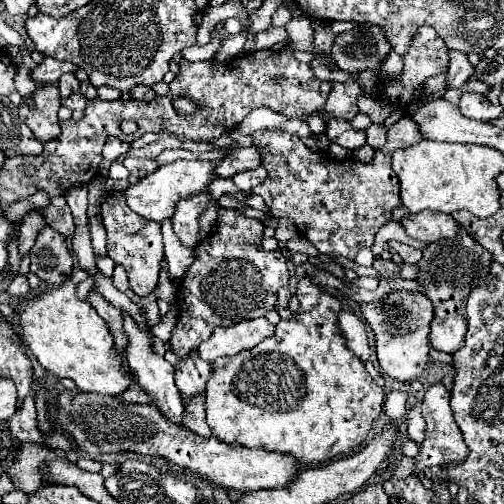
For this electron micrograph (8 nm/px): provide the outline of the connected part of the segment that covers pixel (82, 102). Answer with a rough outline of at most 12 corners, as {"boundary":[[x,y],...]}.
{"boundary":[[82,92],[62,100],[62,106],[70,110],[84,110],[86,98]]}

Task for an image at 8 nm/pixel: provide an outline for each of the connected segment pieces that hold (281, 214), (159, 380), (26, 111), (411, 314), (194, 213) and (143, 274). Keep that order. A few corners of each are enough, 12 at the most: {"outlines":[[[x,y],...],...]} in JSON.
{"outlines":[[[410,118],[370,164],[282,130],[252,134],[268,170],[250,194],[318,252],[354,260],[400,204],[390,154]],[[122,312],[126,360],[158,410],[182,424],[174,366],[152,350],[152,336]],[[58,86],[36,88],[34,110],[20,106],[22,122],[40,142],[60,136]],[[392,290],[360,302],[384,374],[422,376],[430,352],[432,302]],[[208,188],[178,202],[172,216],[182,246],[200,242],[198,220],[214,202]],[[102,202],[106,252],[130,288],[148,296],[164,258],[160,224]]]}

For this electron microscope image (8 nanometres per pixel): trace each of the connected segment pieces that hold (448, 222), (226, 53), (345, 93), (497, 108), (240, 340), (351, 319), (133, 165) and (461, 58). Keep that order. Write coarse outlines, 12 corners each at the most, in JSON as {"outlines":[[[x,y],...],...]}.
{"outlines":[[[428,210],[402,218],[410,238],[424,244],[454,238],[450,214]],[[246,34],[230,36],[216,58],[236,58],[244,54]],[[356,76],[334,84],[320,116],[352,120],[364,88]],[[466,92],[460,110],[466,118],[490,122],[502,116],[502,106],[486,96]],[[266,318],[218,328],[198,346],[206,362],[252,350],[274,334]],[[340,312],[338,326],[346,346],[362,362],[370,356],[366,324]],[[126,160],[132,174],[146,176],[158,168],[154,160]],[[448,50],[448,86],[462,88],[474,74],[468,58]]]}

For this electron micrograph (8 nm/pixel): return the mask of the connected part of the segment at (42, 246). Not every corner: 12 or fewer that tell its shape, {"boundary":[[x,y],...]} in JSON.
{"boundary":[[44,226],[30,272],[60,286],[72,274],[64,236]]}

